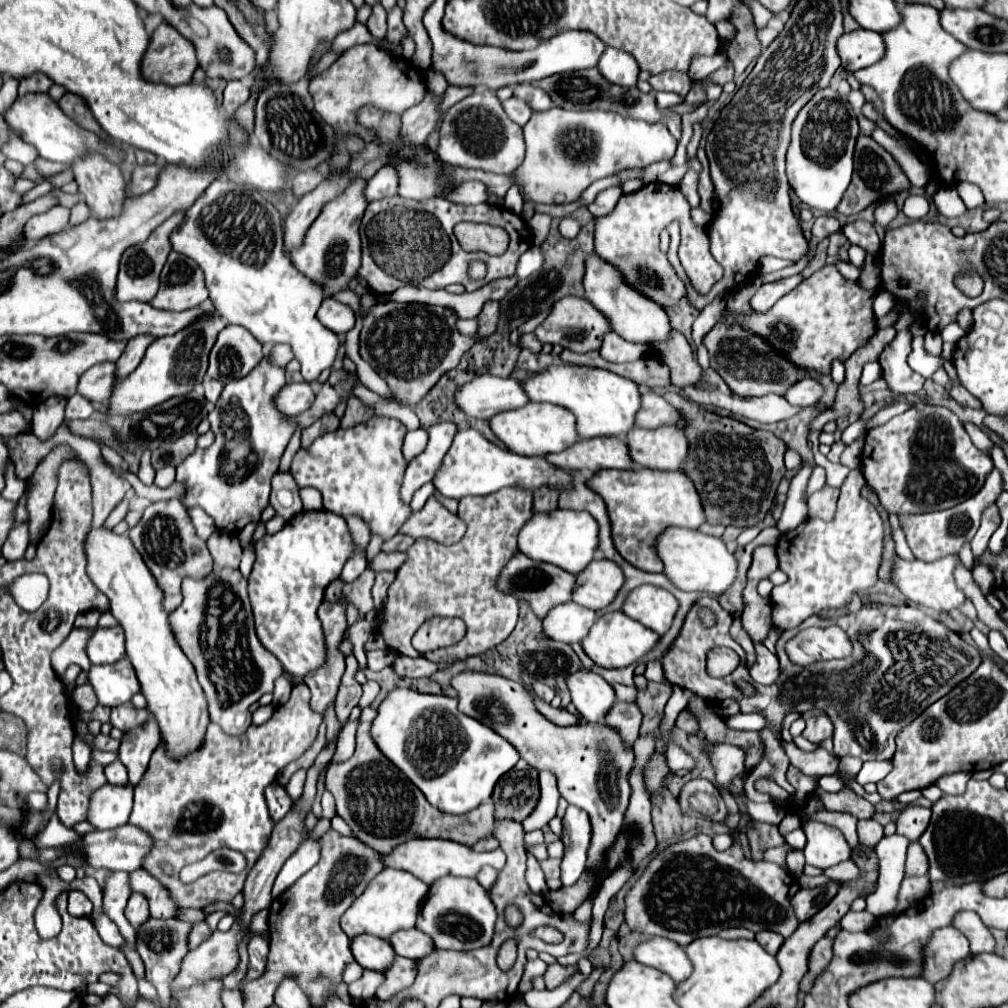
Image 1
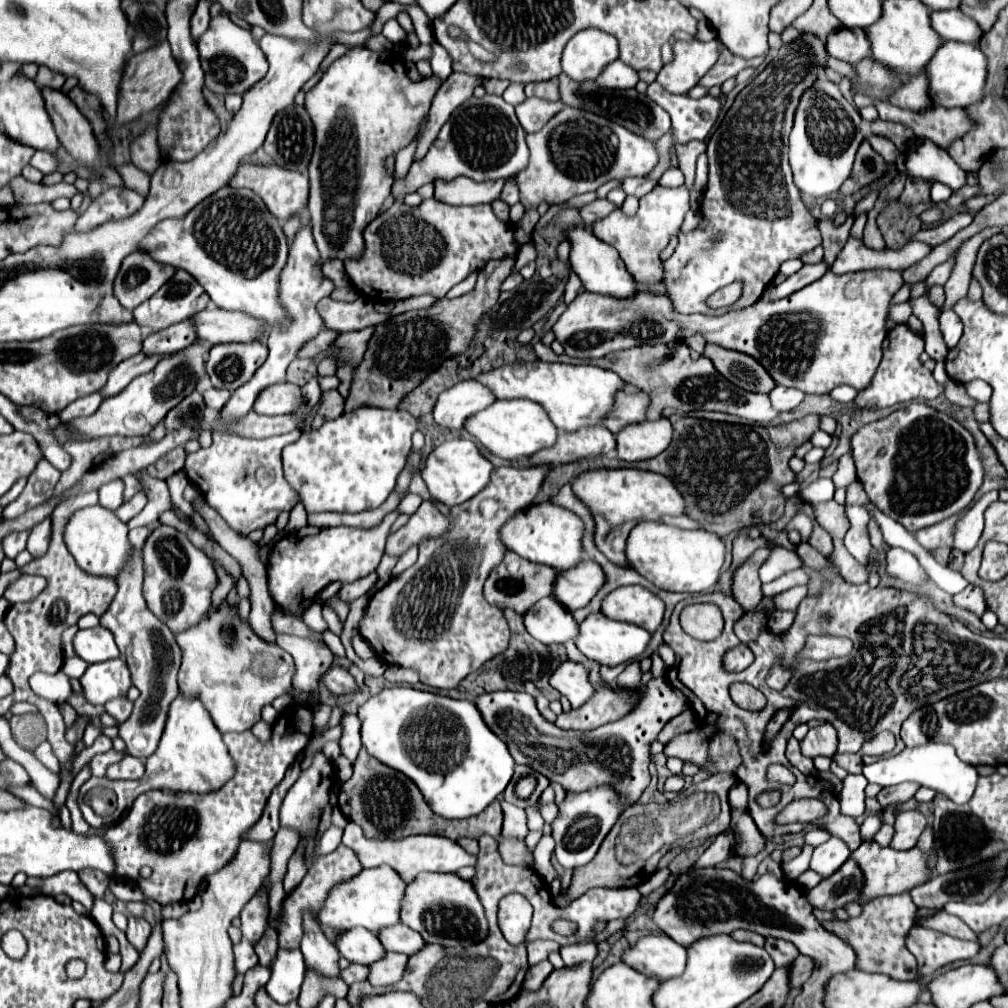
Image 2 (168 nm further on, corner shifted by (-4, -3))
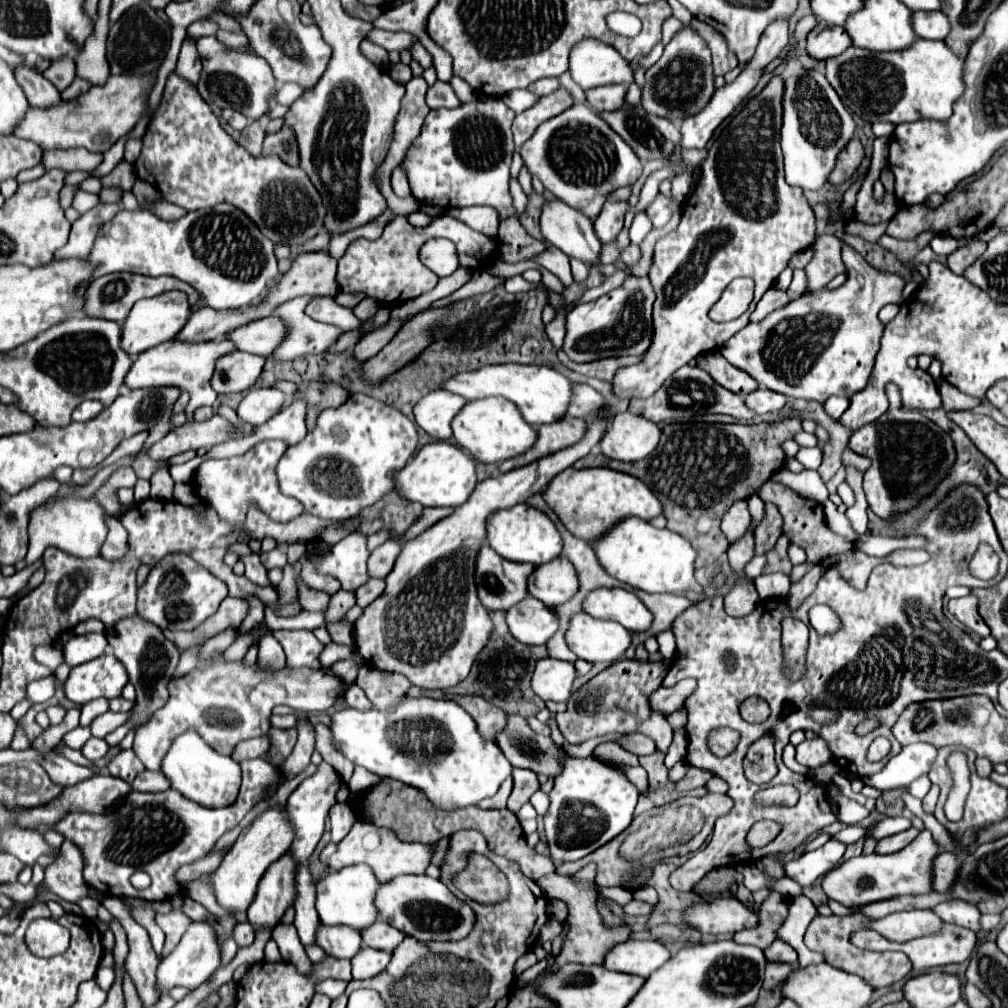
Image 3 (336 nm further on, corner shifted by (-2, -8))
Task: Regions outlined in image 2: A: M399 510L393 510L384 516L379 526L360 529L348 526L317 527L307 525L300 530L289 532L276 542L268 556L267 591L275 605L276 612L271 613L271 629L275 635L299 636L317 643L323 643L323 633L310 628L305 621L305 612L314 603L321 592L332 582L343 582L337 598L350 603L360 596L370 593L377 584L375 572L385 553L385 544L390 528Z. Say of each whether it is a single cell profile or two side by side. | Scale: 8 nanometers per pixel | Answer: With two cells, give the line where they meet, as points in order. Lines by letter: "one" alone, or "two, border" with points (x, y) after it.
A: two, border (374, 571), (354, 581), (343, 583)

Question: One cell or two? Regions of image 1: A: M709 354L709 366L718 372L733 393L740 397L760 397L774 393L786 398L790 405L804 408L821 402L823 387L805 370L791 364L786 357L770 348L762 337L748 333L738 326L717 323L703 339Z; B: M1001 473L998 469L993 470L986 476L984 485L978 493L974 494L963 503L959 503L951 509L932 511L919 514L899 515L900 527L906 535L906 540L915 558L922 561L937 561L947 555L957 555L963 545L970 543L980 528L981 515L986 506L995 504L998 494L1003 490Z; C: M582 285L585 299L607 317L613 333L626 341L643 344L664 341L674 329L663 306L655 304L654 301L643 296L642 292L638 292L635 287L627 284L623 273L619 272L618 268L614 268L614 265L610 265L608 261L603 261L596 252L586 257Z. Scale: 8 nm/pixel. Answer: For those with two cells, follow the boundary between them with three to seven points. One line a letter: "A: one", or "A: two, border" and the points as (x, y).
A: two, border (807, 374), (798, 379), (783, 395)
B: one
C: one

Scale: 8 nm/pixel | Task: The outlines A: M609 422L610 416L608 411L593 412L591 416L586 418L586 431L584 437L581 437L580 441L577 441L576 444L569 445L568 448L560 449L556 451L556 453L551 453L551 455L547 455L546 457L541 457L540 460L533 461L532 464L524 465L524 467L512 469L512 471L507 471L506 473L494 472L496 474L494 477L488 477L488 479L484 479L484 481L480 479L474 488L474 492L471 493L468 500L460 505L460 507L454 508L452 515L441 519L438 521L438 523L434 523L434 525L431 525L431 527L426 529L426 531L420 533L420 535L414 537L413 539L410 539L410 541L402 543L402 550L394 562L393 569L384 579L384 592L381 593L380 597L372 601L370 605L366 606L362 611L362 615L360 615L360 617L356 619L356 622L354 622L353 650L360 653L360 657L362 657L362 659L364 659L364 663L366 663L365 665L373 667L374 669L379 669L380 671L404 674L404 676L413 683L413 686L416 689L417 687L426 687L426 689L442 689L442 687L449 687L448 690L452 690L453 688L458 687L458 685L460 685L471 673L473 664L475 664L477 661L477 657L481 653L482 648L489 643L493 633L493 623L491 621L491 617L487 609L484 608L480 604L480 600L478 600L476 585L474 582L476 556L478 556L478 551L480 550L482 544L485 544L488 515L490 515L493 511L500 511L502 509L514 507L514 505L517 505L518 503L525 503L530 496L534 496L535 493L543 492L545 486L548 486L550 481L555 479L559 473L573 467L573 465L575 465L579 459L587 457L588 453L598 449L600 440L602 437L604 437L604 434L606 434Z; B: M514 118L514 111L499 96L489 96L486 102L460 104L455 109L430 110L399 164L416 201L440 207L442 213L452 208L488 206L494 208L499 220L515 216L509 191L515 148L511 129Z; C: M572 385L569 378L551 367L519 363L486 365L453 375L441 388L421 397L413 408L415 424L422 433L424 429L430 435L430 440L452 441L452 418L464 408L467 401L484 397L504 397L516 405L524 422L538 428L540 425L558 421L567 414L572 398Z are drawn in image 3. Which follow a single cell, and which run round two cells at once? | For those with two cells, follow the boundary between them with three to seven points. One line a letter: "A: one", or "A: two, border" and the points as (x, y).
A: one
B: one
C: two, border (441, 388), (459, 394), (467, 400)

